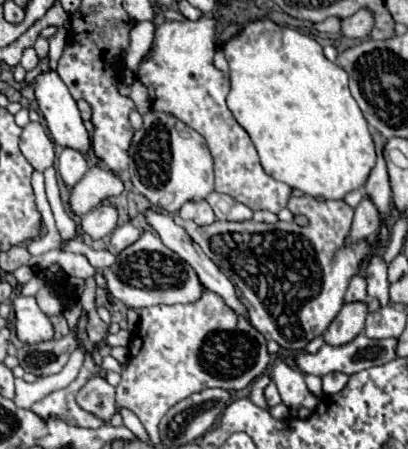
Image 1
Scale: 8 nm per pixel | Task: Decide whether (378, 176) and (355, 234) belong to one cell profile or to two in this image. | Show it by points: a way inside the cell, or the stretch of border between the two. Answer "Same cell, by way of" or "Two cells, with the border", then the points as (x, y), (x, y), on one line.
Two cells, with the border (365, 195), (370, 196), (370, 198), (374, 201), (374, 204), (378, 206), (378, 210), (381, 212), (382, 218), (385, 221)

